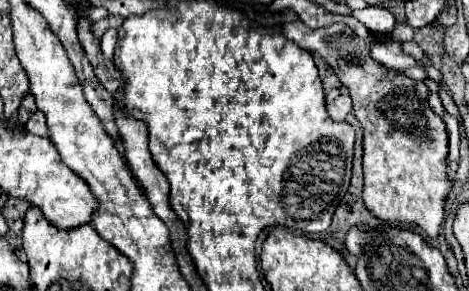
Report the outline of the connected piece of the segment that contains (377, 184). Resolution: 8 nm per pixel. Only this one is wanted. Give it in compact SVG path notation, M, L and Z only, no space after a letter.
M295 20L295 22L285 22L285 24L281 24L281 34L283 34L287 40L295 42L299 48L317 52L317 54L333 68L333 72L337 74L337 78L341 80L341 84L347 86L347 90L349 90L349 94L351 94L351 98L353 98L355 116L357 116L357 120L359 120L361 126L363 126L363 174L365 174L363 202L365 202L365 208L367 208L375 218L379 218L379 220L383 220L383 222L389 222L389 224L393 224L393 222L415 224L415 226L419 226L421 230L425 230L427 236L435 238L435 236L439 234L439 228L441 228L443 220L445 220L445 202L447 202L447 198L449 198L449 194L451 194L451 190L453 190L453 180L451 180L449 174L447 174L447 162L445 162L445 160L447 160L447 154L449 154L449 134L447 134L445 122L443 122L437 114L435 114L435 118L431 116L431 108L429 108L429 102L427 102L427 98L429 98L429 88L427 88L423 82L417 84L415 80L411 80L411 78L407 78L407 76L403 76L403 74L397 74L397 72L393 72L393 70L385 70L379 62L375 62L375 60L369 56L367 44L365 44L349 26L345 26L345 24L331 24L331 26L313 30L313 28L309 28L307 24L303 24L301 20Z

